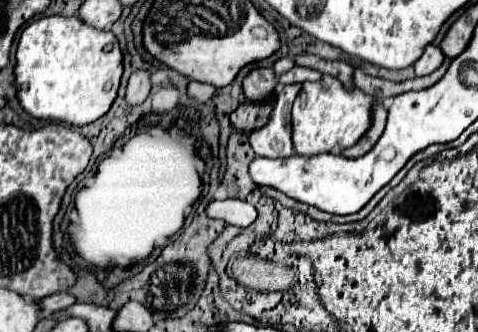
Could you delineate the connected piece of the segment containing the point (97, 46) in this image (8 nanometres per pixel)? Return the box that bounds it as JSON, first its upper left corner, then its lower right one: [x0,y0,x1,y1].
[16,16,122,126]

